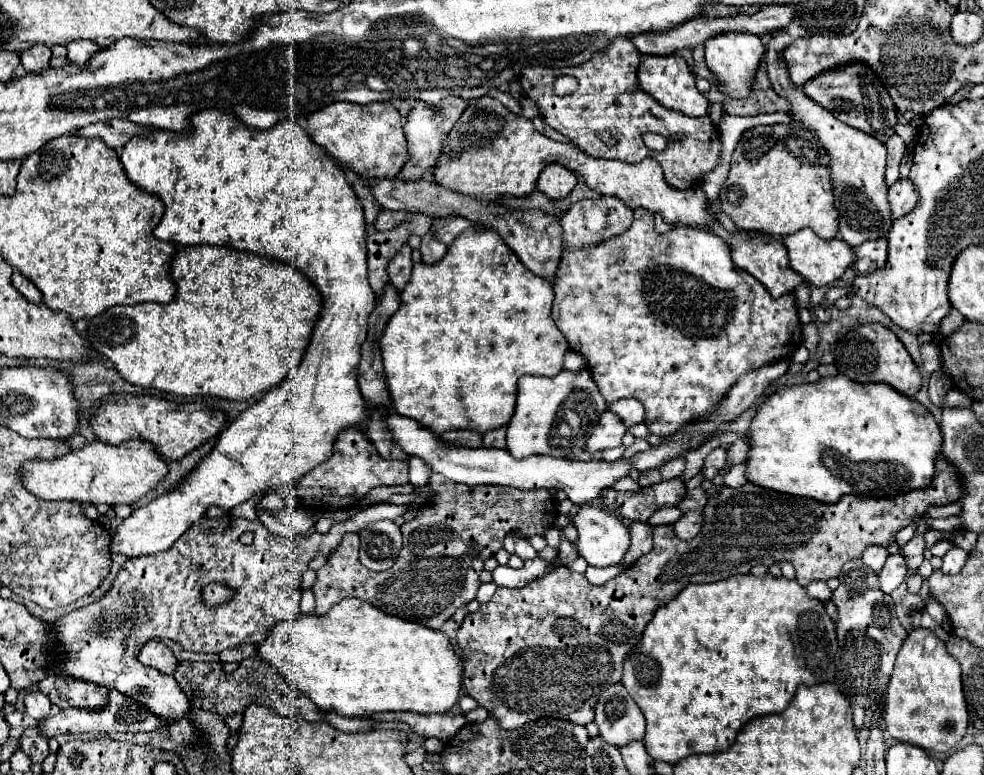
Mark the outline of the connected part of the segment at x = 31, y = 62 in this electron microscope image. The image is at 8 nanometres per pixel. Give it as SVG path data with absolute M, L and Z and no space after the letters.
M35 44L31 46L31 50L23 50L21 64L27 72L41 72L49 68L49 58L51 58L51 50L45 44Z

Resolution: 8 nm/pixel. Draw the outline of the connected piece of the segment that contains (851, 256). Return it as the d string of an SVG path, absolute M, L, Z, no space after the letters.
M803 228L795 234L789 234L789 236L785 236L783 242L789 252L791 268L795 272L799 272L813 286L827 286L827 284L839 280L843 276L843 272L855 262L855 252L851 246L847 246L847 242L843 242L839 238L821 240L811 228Z

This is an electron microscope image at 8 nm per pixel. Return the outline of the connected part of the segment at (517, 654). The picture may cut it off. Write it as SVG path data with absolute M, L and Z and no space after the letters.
M937 458L937 474L929 488L913 490L895 498L843 496L837 504L823 504L811 498L771 492L751 482L741 488L721 486L703 510L703 528L697 538L687 542L679 540L669 524L655 528L653 550L629 566L627 572L611 578L603 586L589 584L585 574L579 574L569 566L553 566L547 574L527 582L523 588L499 586L491 602L481 604L475 614L467 614L463 626L457 630L457 646L463 656L463 688L479 702L479 706L495 716L505 730L517 730L539 718L561 718L585 726L593 722L601 690L621 682L623 660L637 648L655 610L673 600L685 586L717 582L735 574L749 574L757 564L771 566L781 560L795 566L797 582L801 586L815 580L827 582L829 578L839 576L845 562L861 558L867 546L889 546L895 542L895 534L915 518L923 516L929 504L943 506L955 502L961 496L959 486L955 470L943 458Z

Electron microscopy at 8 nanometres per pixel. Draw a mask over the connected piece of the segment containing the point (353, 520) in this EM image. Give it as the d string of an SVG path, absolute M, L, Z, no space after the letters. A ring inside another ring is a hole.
M381 502L357 510L345 522L333 524L327 534L313 532L311 536L299 538L271 534L257 520L235 518L233 528L231 516L203 516L169 550L129 558L103 598L69 612L51 624L59 656L51 666L47 666L47 674L63 674L67 678L81 678L97 686L115 688L121 694L143 702L151 712L167 720L175 742L191 746L199 734L187 720L189 700L173 678L155 668L143 666L137 660L145 642L153 638L167 638L189 652L215 654L241 644L261 644L275 622L299 616L301 574L317 552L329 556L335 546L339 546L343 534L361 532L363 526L371 522L385 518L395 520L401 514L405 514L405 506ZM243 532L255 534L251 544L239 542ZM213 582L229 586L233 590L233 598L209 608L201 596L203 588Z

